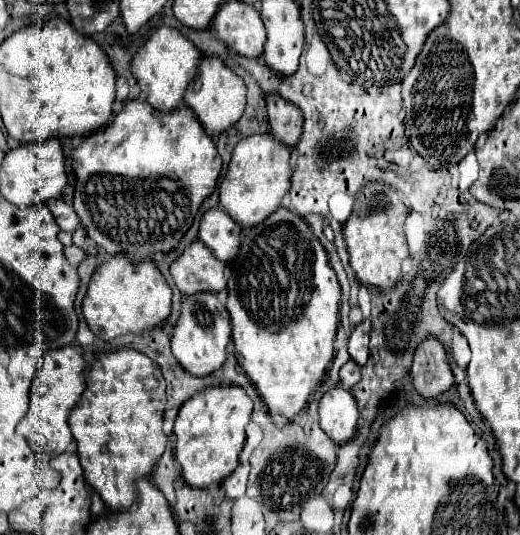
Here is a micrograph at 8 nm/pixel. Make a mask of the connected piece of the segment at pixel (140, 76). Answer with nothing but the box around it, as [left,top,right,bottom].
[131,26,203,112]

